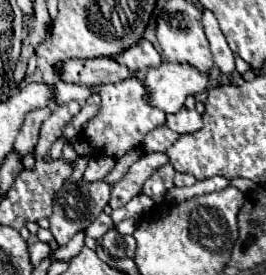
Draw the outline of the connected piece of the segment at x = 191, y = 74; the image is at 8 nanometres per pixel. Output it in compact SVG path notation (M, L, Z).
M163 61L159 67L147 71L145 87L149 89L149 101L153 105L163 111L179 111L185 97L209 89L209 75L193 65Z

